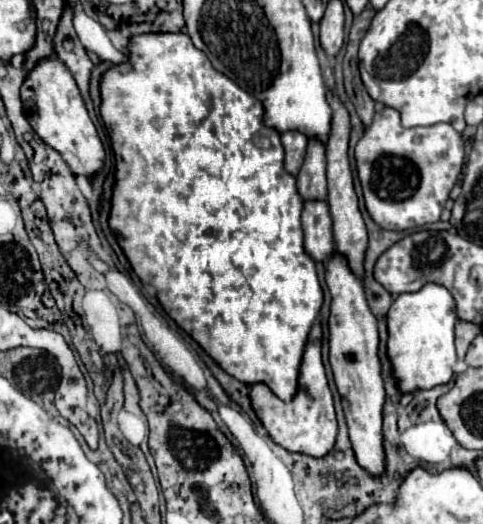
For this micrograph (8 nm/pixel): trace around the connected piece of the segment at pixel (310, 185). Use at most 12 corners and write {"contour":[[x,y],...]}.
{"contour":[[310,138],[296,180],[304,200],[326,200],[326,146]]}

